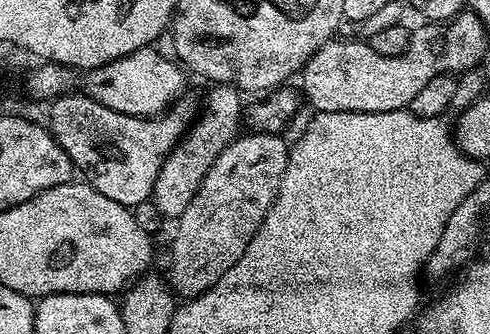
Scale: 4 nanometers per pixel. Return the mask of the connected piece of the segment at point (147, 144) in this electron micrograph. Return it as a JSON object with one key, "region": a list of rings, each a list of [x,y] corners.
{"region":[[[72,91],[58,96],[47,106],[46,125],[92,187],[103,193],[104,197],[132,209],[151,198],[167,153],[181,142],[185,127],[187,130],[191,124],[194,112],[187,99],[180,98],[161,115],[132,116],[116,113],[111,107],[100,105],[94,98]]]}

